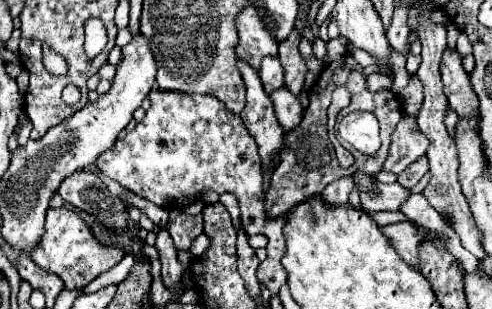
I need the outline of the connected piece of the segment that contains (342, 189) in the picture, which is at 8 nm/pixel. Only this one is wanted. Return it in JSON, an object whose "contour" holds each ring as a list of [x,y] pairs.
{"contour":[[[352,175],[340,177],[340,179],[332,181],[332,183],[324,189],[322,199],[328,201],[330,205],[342,205],[342,203],[348,201],[352,187],[354,187],[354,177],[352,177]]]}

